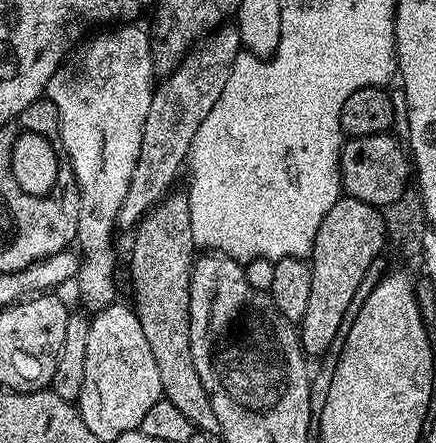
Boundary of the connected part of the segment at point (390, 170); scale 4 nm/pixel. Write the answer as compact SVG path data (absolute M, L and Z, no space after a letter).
M375 133L372 136L349 138L340 151L341 190L349 197L385 209L402 197L410 181L410 159L401 143L393 134Z

